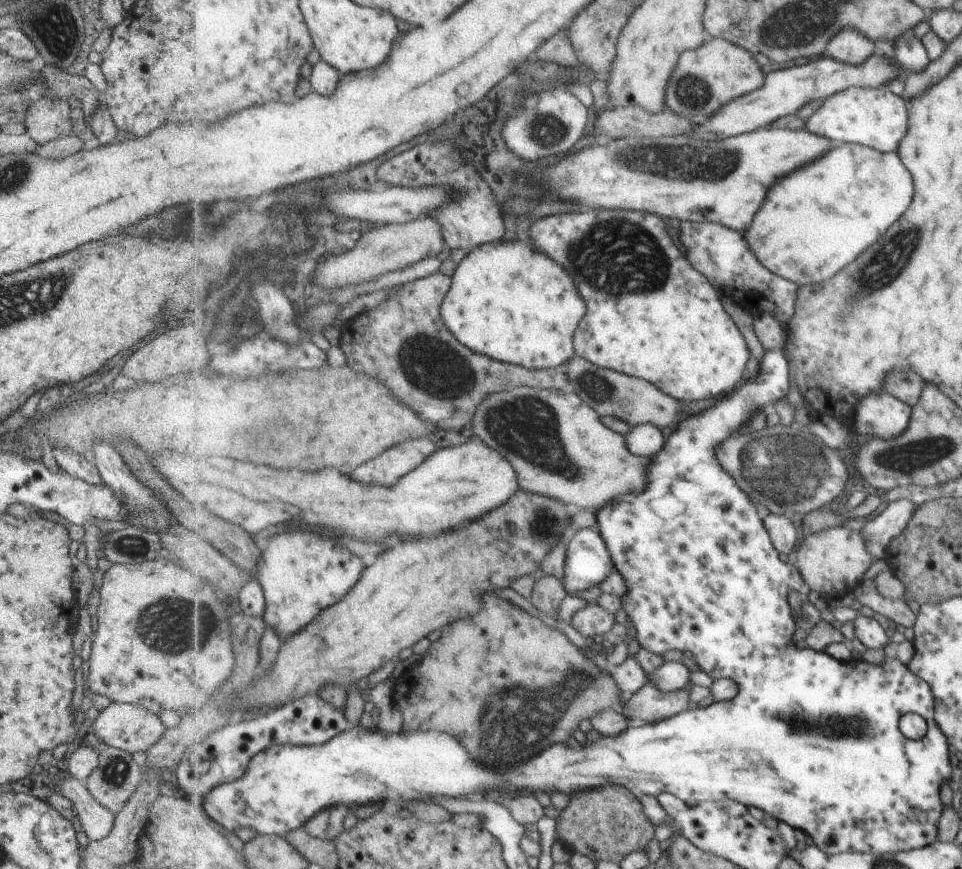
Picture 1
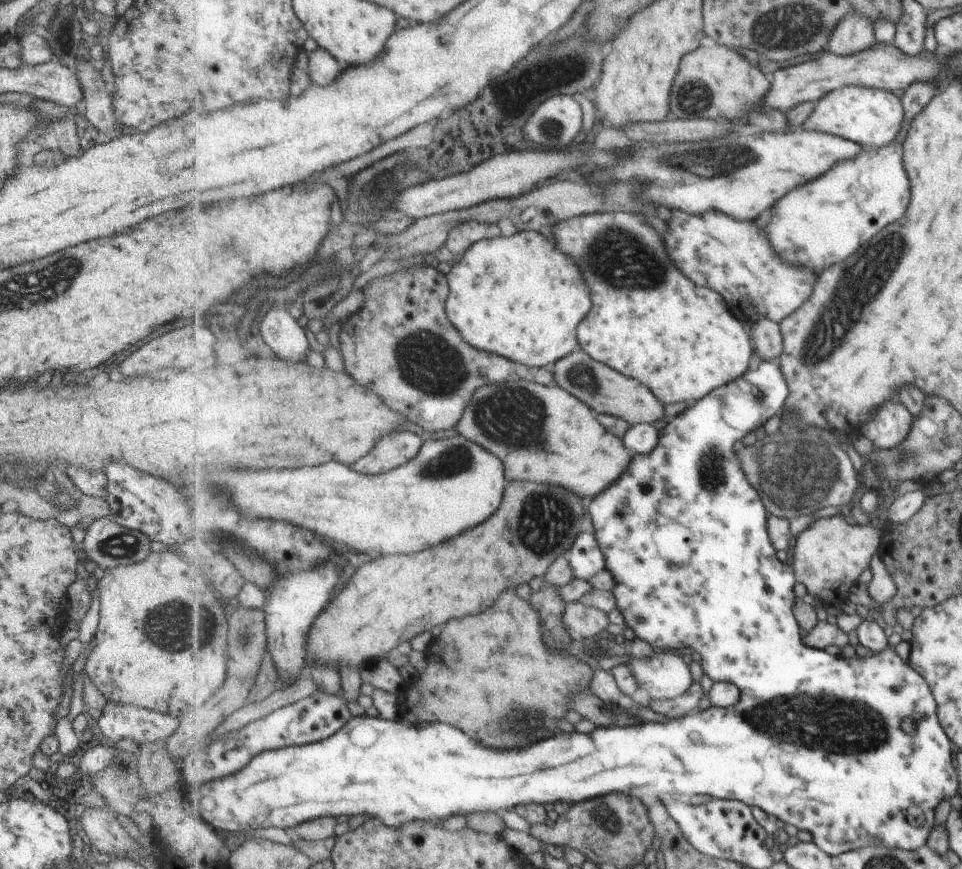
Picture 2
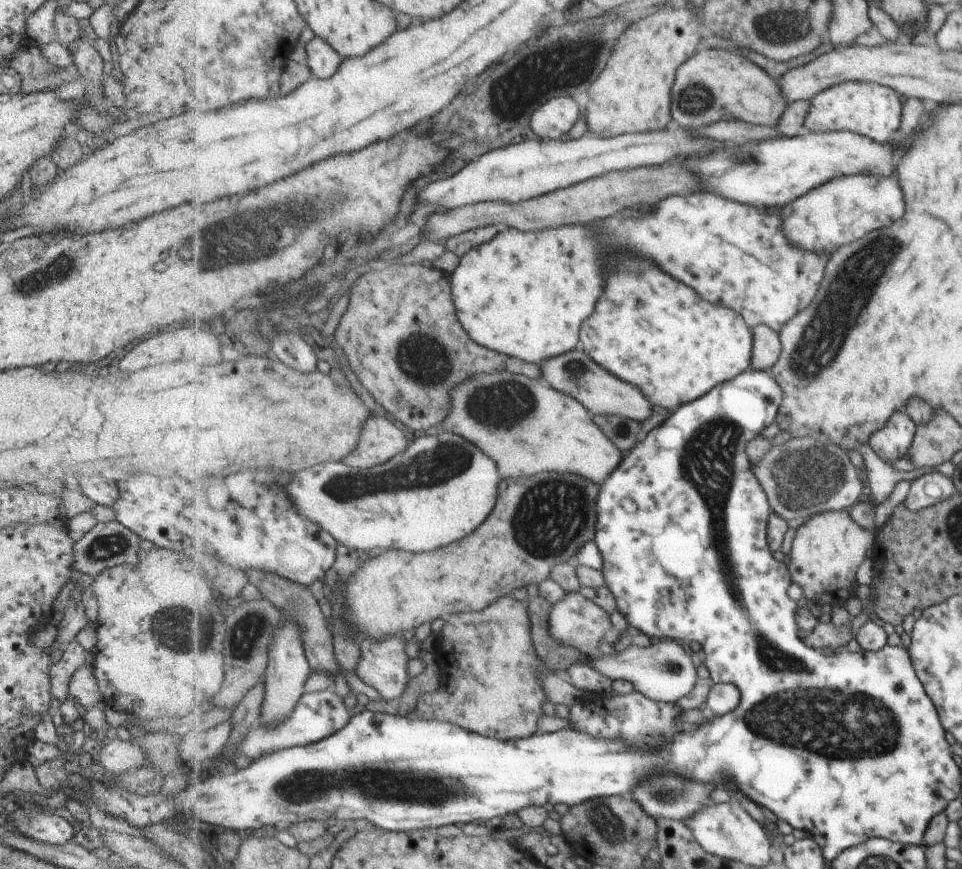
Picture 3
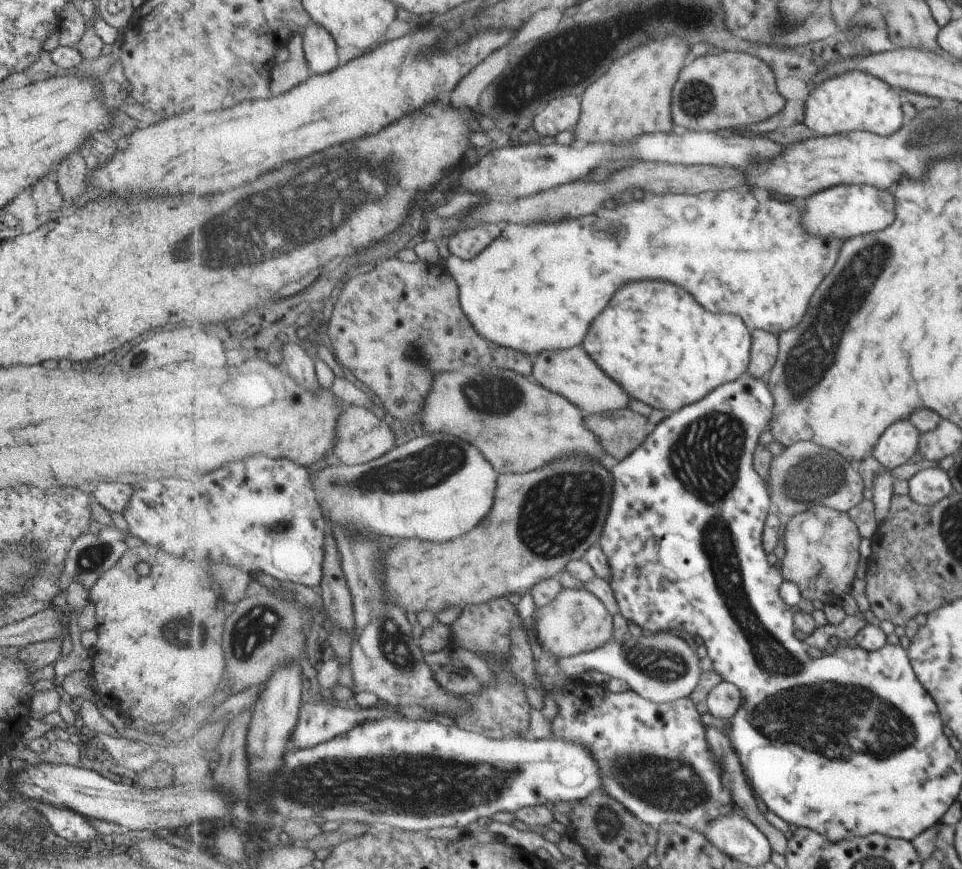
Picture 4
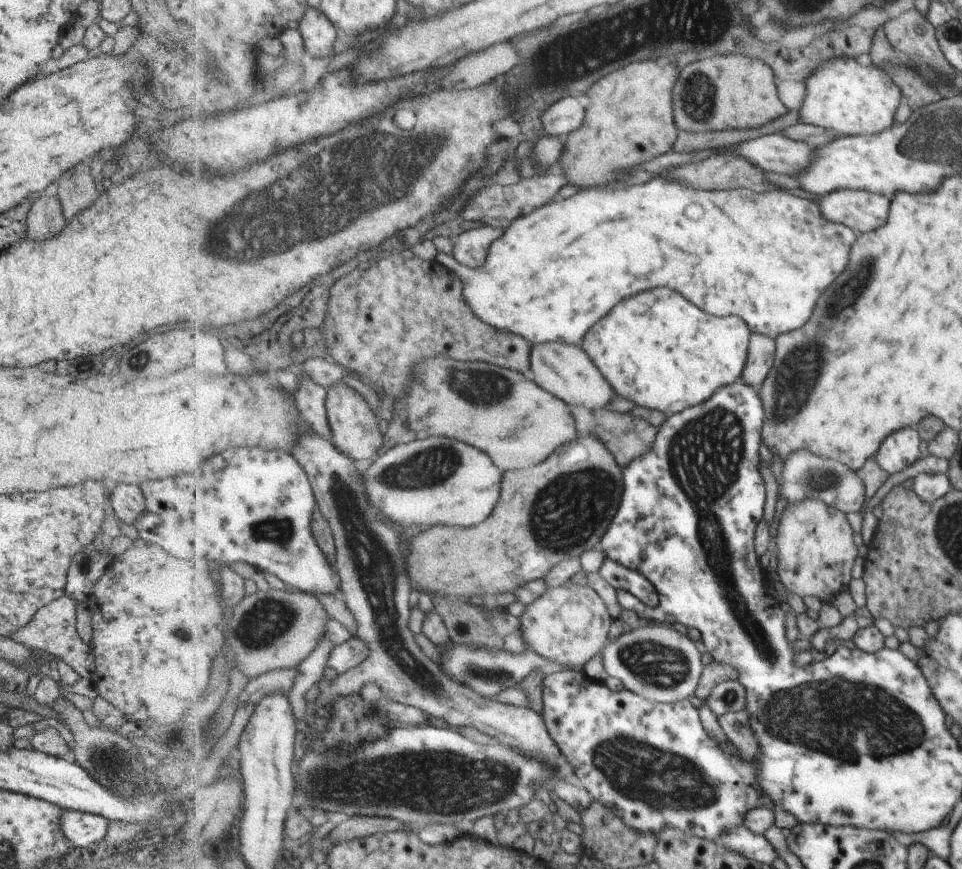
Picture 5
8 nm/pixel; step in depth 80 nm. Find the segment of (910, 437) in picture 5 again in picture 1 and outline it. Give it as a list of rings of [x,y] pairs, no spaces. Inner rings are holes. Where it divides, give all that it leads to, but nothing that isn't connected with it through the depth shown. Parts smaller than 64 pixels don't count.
[[[888,394],[862,399],[855,409],[855,430],[867,438],[889,441],[906,429],[911,407]]]

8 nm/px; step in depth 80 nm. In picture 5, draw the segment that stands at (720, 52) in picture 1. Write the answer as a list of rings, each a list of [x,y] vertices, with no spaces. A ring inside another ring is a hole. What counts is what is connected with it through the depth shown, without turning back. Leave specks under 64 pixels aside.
[[[735,53],[717,55],[687,66],[674,92],[676,125],[679,130],[693,134],[761,128],[789,112],[788,106],[782,101],[773,70],[754,57]]]

